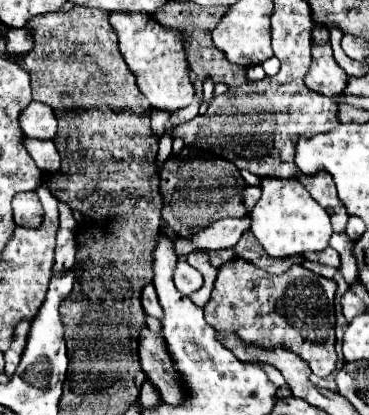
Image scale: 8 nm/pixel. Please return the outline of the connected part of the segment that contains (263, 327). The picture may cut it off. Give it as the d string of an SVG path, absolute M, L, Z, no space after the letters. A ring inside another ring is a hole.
M233 258L219 268L215 288L205 304L205 320L217 332L235 332L245 342L275 348L289 346L311 368L315 376L335 372L335 310L333 296L337 284L295 264L285 274L269 274L255 264Z

